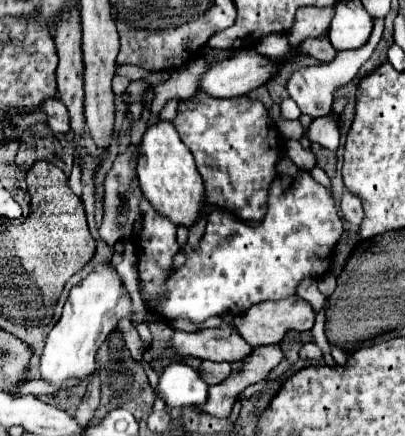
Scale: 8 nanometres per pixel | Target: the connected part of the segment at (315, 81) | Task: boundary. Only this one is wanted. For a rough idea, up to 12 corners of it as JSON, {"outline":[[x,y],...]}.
{"outline":[[375,21],[369,41],[341,51],[327,65],[303,67],[289,79],[301,113],[331,113],[335,89],[357,75],[383,35]]}

